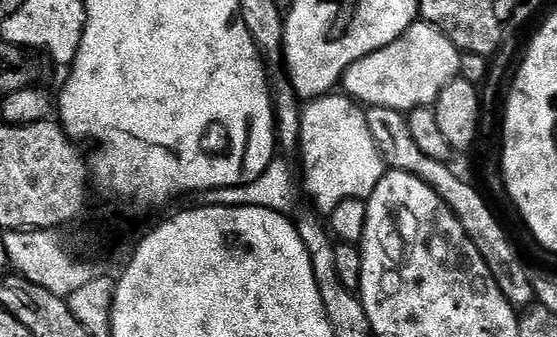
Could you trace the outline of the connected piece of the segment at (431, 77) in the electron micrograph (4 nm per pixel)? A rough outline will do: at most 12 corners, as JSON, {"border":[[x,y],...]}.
{"border":[[416,22],[352,62],[340,88],[371,108],[433,105],[463,57]]}

